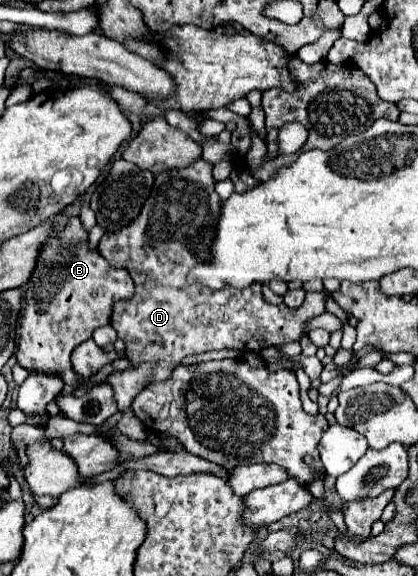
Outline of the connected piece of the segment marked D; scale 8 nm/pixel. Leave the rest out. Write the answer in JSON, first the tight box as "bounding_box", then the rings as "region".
{"bounding_box":[98,158,326,440],"region":[[[200,158],[186,168],[154,174],[154,188],[142,212],[134,222],[122,228],[122,232],[102,236],[98,244],[100,254],[114,264],[122,264],[136,284],[134,298],[118,302],[112,312],[112,326],[118,338],[124,340],[128,360],[134,368],[114,372],[106,378],[114,390],[118,410],[122,412],[118,430],[132,440],[146,440],[146,428],[132,412],[134,396],[152,380],[166,380],[184,356],[222,348],[248,354],[264,346],[300,340],[306,334],[306,320],[312,320],[326,308],[322,292],[308,292],[304,304],[292,310],[284,304],[266,304],[260,284],[252,284],[244,290],[224,286],[218,292],[210,292],[202,286],[186,286],[186,272],[210,258],[220,204],[214,192],[212,164]]]}

